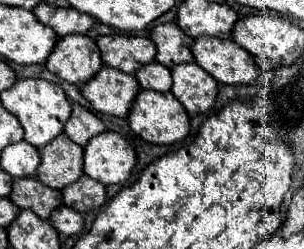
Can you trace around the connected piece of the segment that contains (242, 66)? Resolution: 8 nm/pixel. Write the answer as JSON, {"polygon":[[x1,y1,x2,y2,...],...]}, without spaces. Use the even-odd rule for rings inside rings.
{"polygon":[[198,37,192,45,192,53,196,63,224,85,248,85,262,75,274,73,274,69,262,69,254,55,232,39,222,41,218,37]]}

